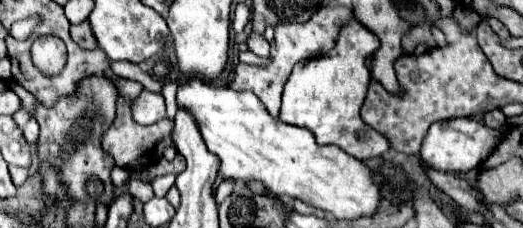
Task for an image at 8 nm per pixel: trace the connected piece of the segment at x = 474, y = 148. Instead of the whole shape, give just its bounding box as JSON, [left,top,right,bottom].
[422,117,504,173]

